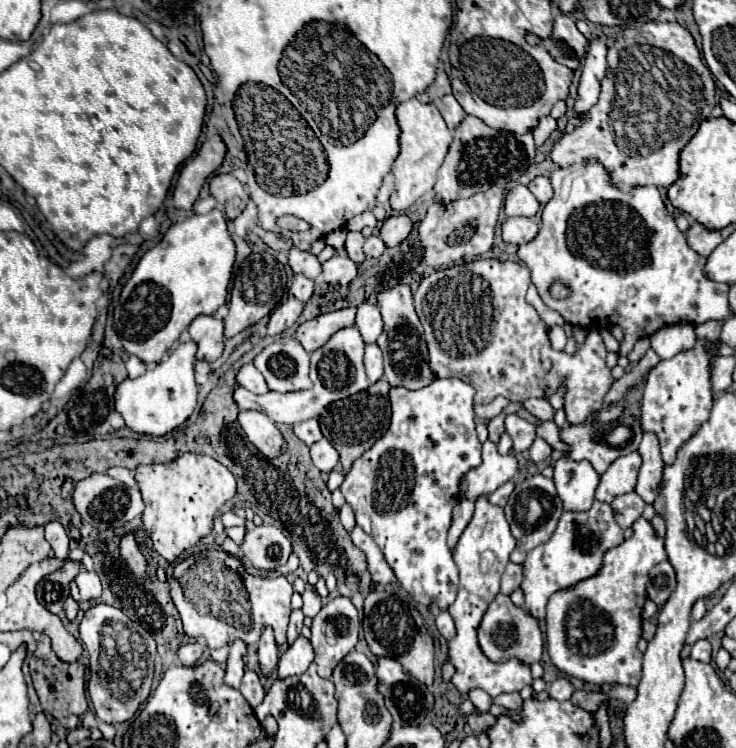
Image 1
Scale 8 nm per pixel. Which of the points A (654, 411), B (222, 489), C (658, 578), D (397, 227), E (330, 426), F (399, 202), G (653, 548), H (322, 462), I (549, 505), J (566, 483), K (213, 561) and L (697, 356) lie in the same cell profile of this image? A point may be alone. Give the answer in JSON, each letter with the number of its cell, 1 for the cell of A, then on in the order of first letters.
{"A":1,"B":2,"C":3,"D":4,"E":5,"F":6,"G":7,"H":8,"I":9,"J":10,"K":11,"L":1}

